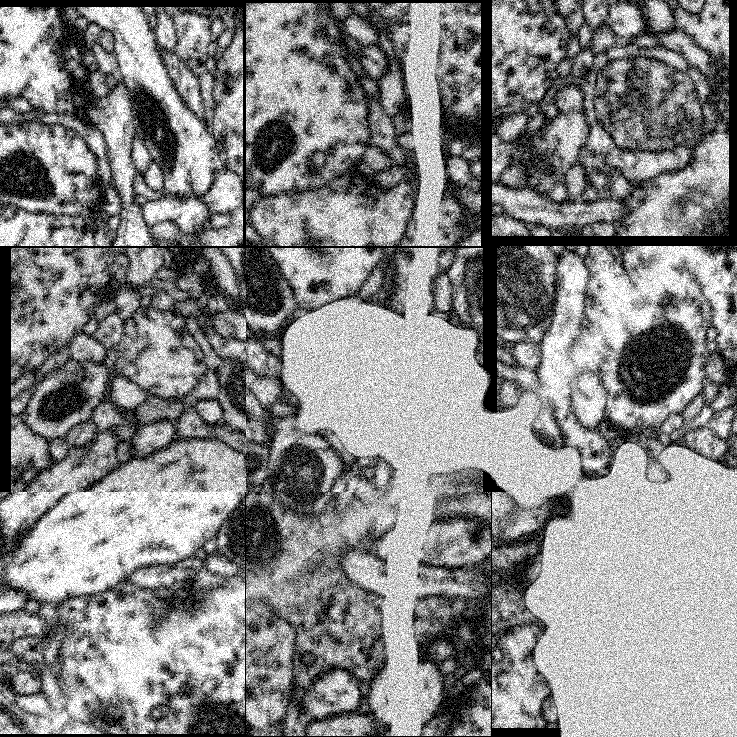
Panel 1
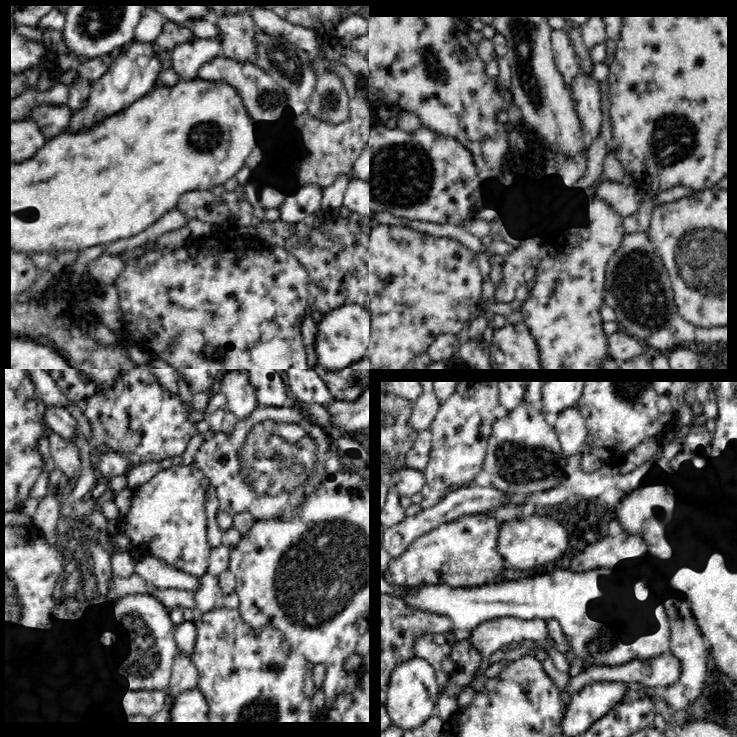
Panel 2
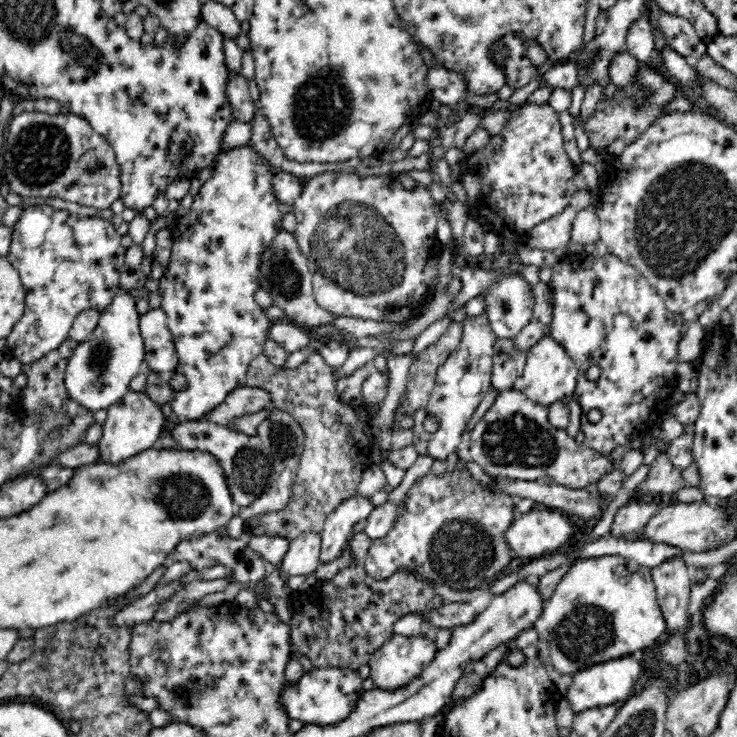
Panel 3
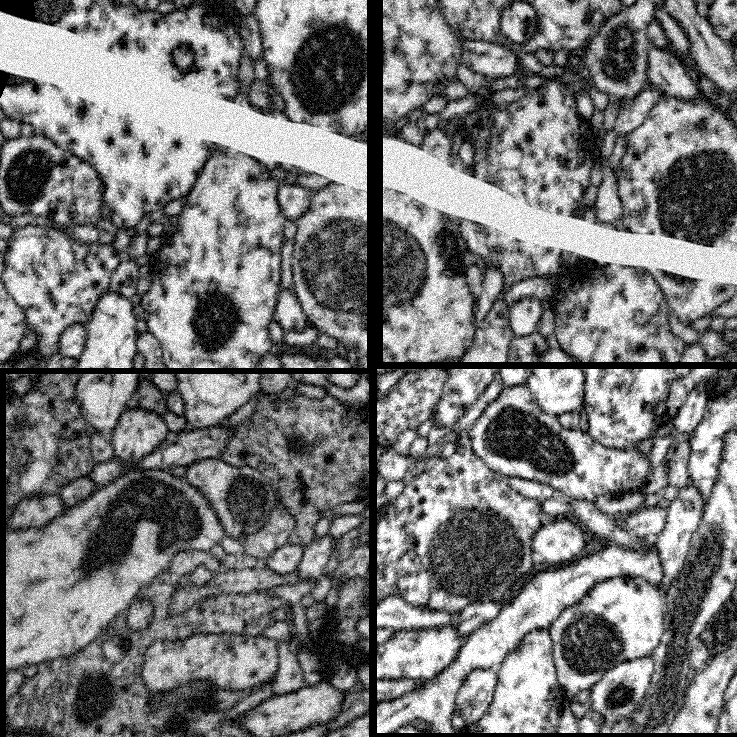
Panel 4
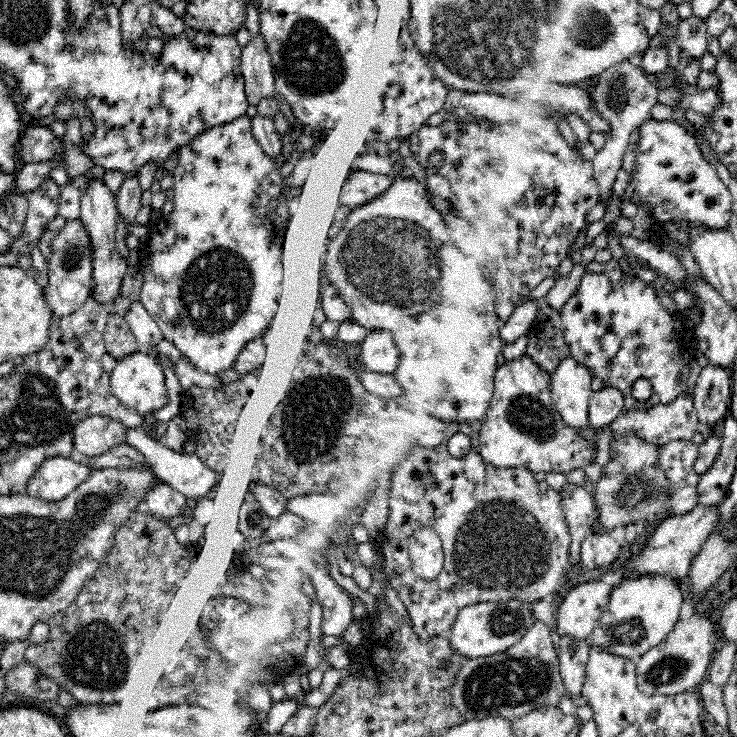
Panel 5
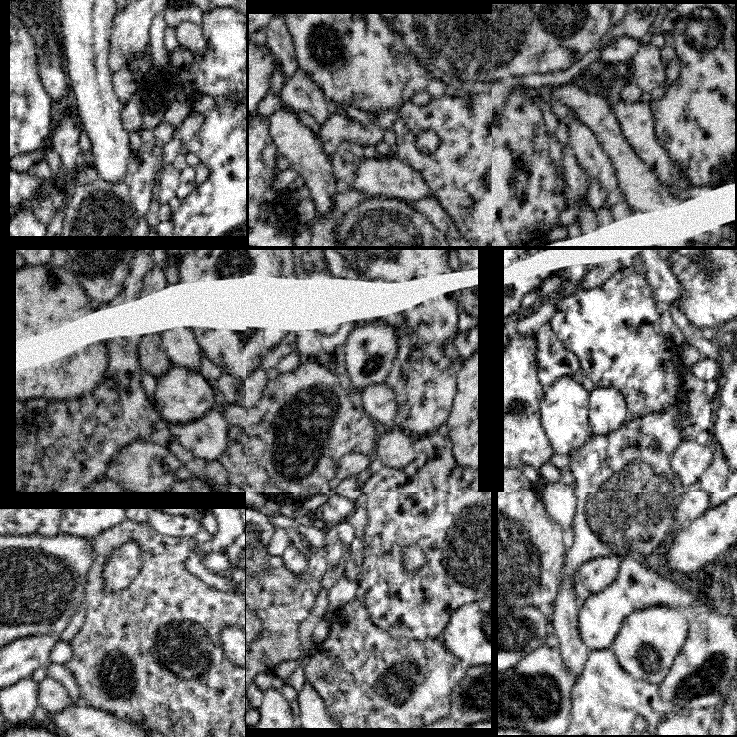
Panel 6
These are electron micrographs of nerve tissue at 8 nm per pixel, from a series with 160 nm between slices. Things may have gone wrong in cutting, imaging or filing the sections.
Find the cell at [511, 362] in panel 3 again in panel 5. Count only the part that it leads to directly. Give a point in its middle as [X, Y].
[547, 346]

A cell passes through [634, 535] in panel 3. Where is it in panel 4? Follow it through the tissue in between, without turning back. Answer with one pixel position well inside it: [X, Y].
[647, 523]

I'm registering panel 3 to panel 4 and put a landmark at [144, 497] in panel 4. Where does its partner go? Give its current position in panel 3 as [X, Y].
[145, 473]

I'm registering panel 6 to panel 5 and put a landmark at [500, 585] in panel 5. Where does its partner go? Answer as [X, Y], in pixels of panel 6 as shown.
[484, 590]

